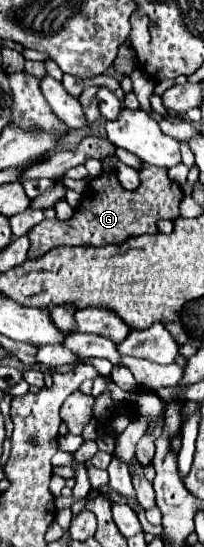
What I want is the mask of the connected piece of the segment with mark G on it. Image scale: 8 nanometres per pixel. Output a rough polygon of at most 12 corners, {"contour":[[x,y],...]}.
{"contour":[[144,165],[126,191],[116,173],[88,183],[70,223],[46,219],[28,259],[60,245],[104,247],[158,233],[182,189]]}

